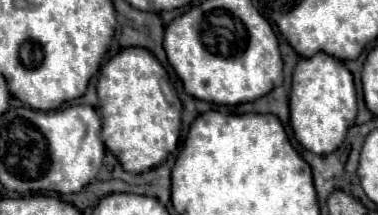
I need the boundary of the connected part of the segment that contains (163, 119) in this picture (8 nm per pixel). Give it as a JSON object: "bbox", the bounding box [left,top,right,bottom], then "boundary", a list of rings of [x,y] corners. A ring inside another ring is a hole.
{"bbox":[97,48,181,172],"boundary":[[[125,48],[113,56],[107,64],[101,66],[98,74],[97,96],[99,96],[99,114],[101,114],[101,140],[107,150],[121,162],[127,172],[147,172],[157,168],[170,153],[176,150],[181,130],[181,102],[169,102],[161,92],[161,78],[165,78],[165,68],[157,58],[145,48]]]}

